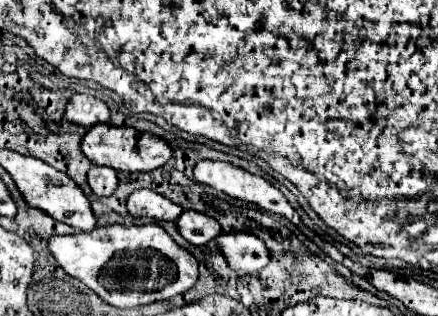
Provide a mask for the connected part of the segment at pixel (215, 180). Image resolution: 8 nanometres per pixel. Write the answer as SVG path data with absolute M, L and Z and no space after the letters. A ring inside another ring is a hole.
M199 160L199 162L195 164L195 168L193 168L193 176L195 176L195 180L197 180L199 184L207 184L207 186L219 190L219 192L225 192L225 194L231 196L231 198L239 198L239 200L251 202L251 204L255 204L255 206L267 210L267 212L275 212L275 214L279 214L279 216L285 216L285 218L287 218L291 224L295 224L303 234L309 232L307 226L301 222L299 214L293 210L293 206L291 206L291 204L287 202L287 198L283 196L283 192L281 192L279 188L275 188L271 182L267 182L265 178L261 178L261 176L255 176L255 174L251 174L251 172L239 168L239 166L233 166L233 164L229 164L229 162L213 162L213 160Z

